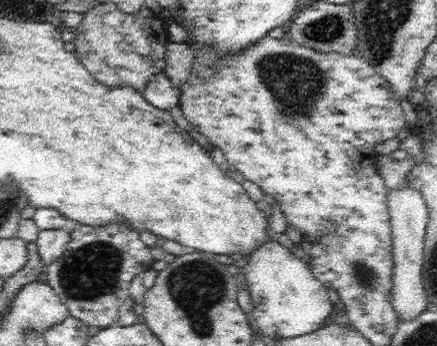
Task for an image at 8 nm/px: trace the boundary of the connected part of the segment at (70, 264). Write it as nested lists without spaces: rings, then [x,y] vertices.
[[[124,222],[105,226],[77,223],[59,260],[47,267],[47,283],[67,305],[69,314],[87,327],[101,329],[115,325],[118,312],[127,298],[131,281],[154,263],[151,248],[139,239],[139,232]]]

